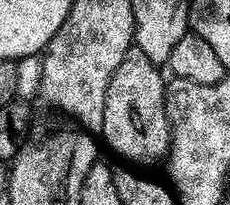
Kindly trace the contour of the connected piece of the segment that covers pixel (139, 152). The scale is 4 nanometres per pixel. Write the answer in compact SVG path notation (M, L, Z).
M133 48L122 56L122 64L114 68L110 84L104 97L102 112L102 142L109 146L120 158L133 162L136 166L156 166L165 161L171 148L171 124L168 123L167 110L164 107L166 78L160 75L161 69L144 55L140 49Z

